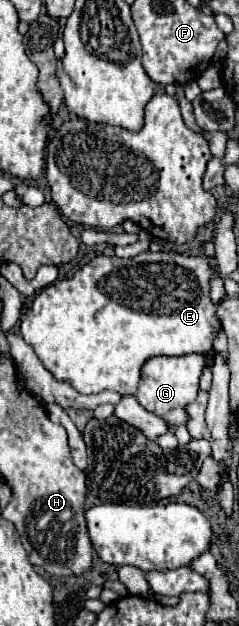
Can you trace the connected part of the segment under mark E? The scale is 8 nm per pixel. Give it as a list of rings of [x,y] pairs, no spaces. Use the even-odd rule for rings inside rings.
[[[142,252],[134,258],[122,260],[116,256],[98,256],[92,262],[88,262],[74,278],[68,280],[56,280],[52,286],[44,288],[40,296],[36,296],[36,300],[32,302],[30,310],[22,316],[20,322],[20,330],[22,330],[22,338],[26,340],[28,346],[32,346],[32,350],[38,354],[40,362],[46,366],[46,370],[50,370],[54,374],[56,380],[68,382],[74,390],[78,390],[80,394],[98,394],[102,390],[116,390],[120,394],[134,394],[138,388],[138,380],[140,380],[140,368],[142,364],[152,358],[152,356],[182,356],[182,354],[208,354],[212,350],[212,342],[216,336],[216,328],[220,326],[214,312],[216,306],[210,302],[208,292],[210,292],[210,278],[214,274],[214,264],[204,258],[204,256],[182,256],[176,252]]]

